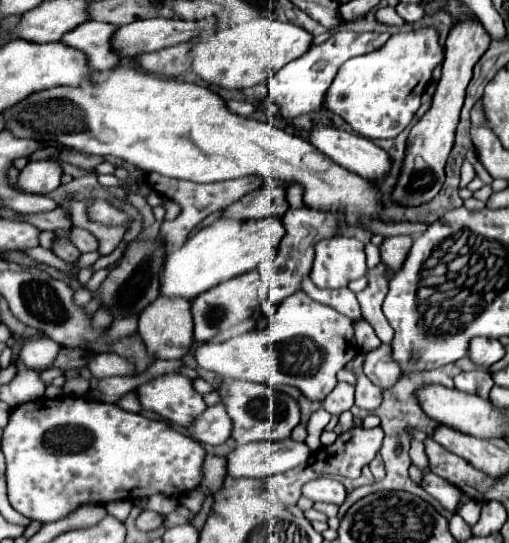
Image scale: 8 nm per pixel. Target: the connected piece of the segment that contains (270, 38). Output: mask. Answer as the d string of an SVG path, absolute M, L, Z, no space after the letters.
M254 18L246 24L218 30L212 36L196 42L190 50L190 64L204 82L226 90L242 90L258 82L268 82L276 70L302 56L310 48L310 42L312 34L296 24L270 18Z

